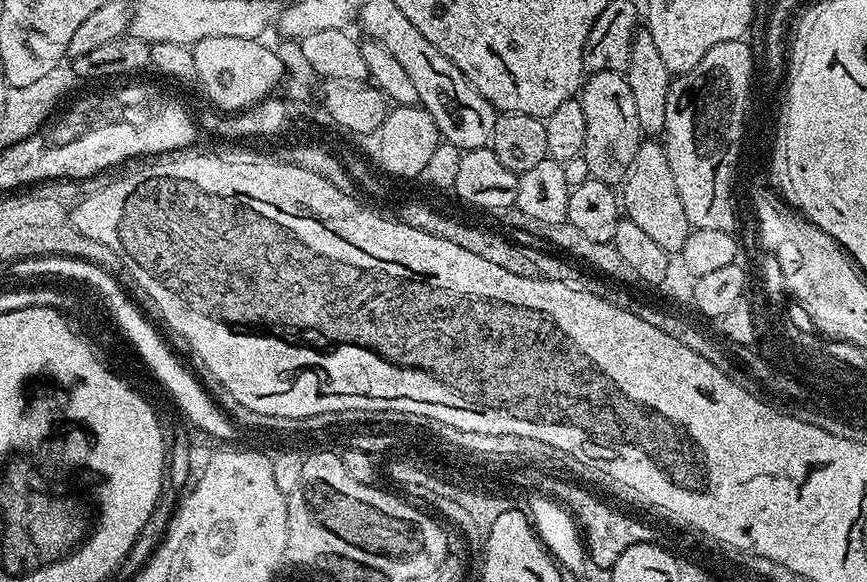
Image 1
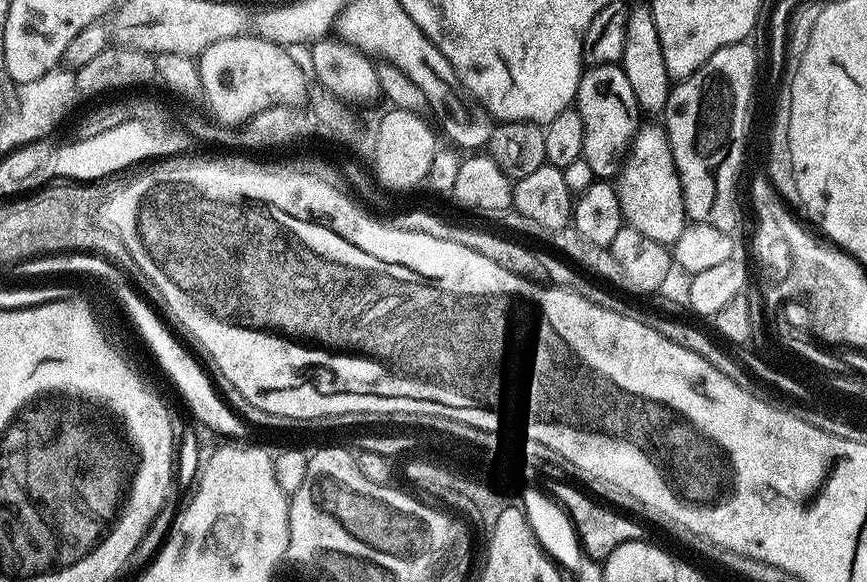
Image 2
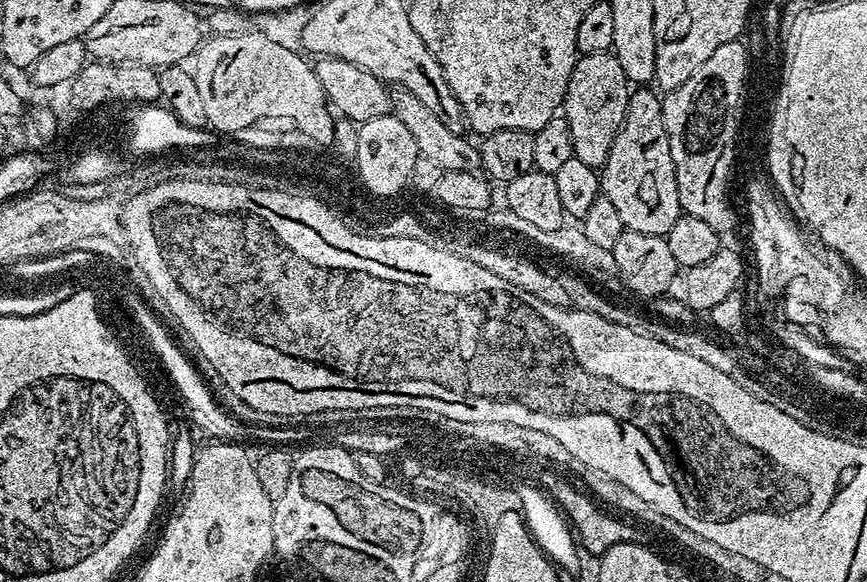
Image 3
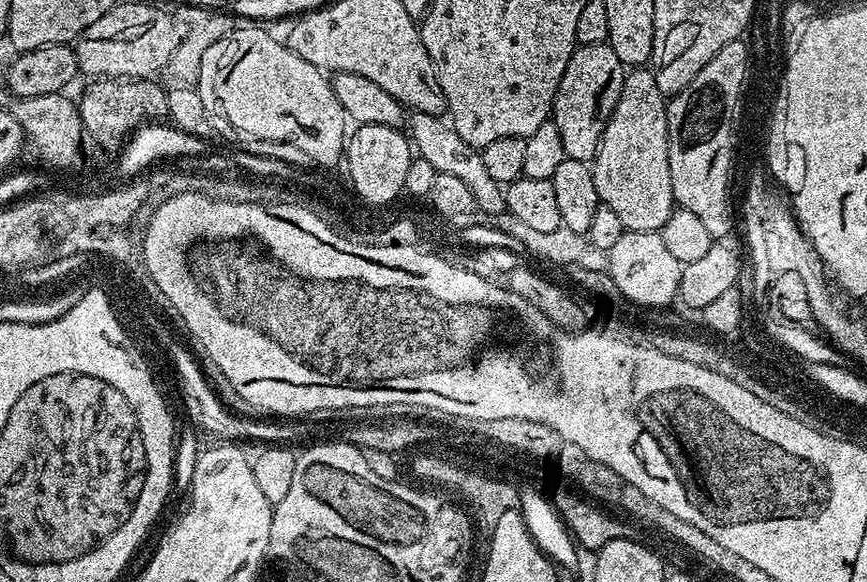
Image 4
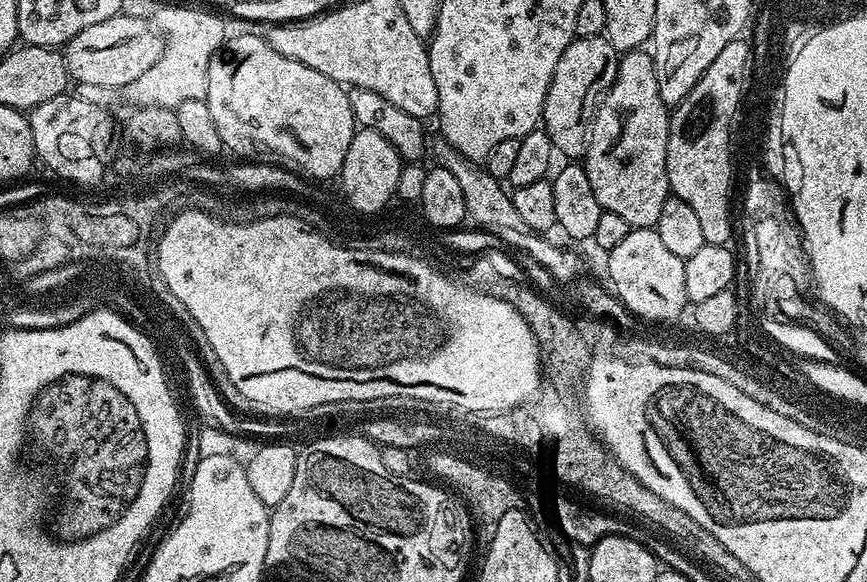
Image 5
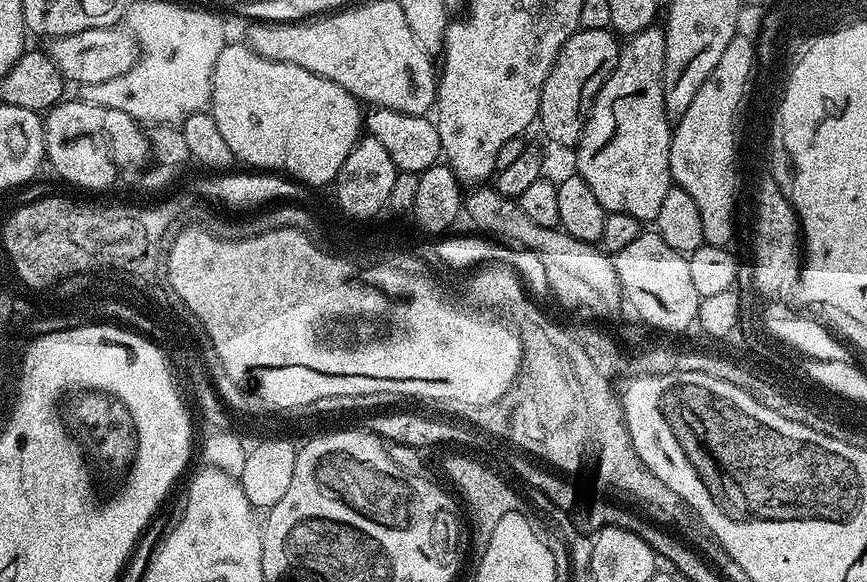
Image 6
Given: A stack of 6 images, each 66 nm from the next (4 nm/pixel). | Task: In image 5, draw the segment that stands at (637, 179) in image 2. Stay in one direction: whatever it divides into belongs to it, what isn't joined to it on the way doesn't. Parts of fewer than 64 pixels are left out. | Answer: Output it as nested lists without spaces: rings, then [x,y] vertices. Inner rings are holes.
[[[635,48],[632,52],[623,53],[618,74],[603,96],[604,101],[592,120],[592,128],[590,120],[588,151],[582,157],[582,165],[587,177],[590,178],[591,189],[594,190],[603,211],[626,218],[629,229],[655,228],[658,216],[662,214],[662,206],[666,206],[670,195],[666,174],[670,108],[662,102],[662,94],[658,90],[656,63],[652,61],[651,51]]]

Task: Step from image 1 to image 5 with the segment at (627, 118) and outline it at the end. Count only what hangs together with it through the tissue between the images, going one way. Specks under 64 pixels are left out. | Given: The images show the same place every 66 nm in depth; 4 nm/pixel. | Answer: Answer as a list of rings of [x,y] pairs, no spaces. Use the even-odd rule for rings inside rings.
[[[577,36],[562,50],[562,58],[558,58],[558,66],[554,66],[554,74],[550,78],[550,86],[546,90],[546,102],[542,127],[552,142],[553,149],[560,152],[569,161],[576,162],[588,151],[589,133],[580,123],[584,120],[584,107],[588,104],[588,95],[597,84],[600,90],[607,90],[618,74],[621,53],[608,41],[607,36]]]

